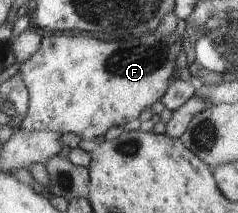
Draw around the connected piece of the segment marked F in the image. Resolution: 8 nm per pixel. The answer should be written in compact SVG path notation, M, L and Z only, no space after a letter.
M177 30L171 32L168 35L162 35L158 31L145 32L141 37L134 37L129 39L99 39L91 38L91 36L67 36L67 34L48 34L43 36L42 44L36 54L33 54L31 58L27 58L25 62L20 65L19 72L25 87L29 90L29 106L23 122L21 122L20 129L27 130L29 132L41 132L41 131L53 131L59 133L61 136L66 133L74 133L81 137L83 140L92 140L97 137L103 137L111 127L124 127L128 122L137 119L143 110L151 107L158 100L160 100L169 90L169 79L177 70L176 59L180 52L185 51L184 36L179 37Z

